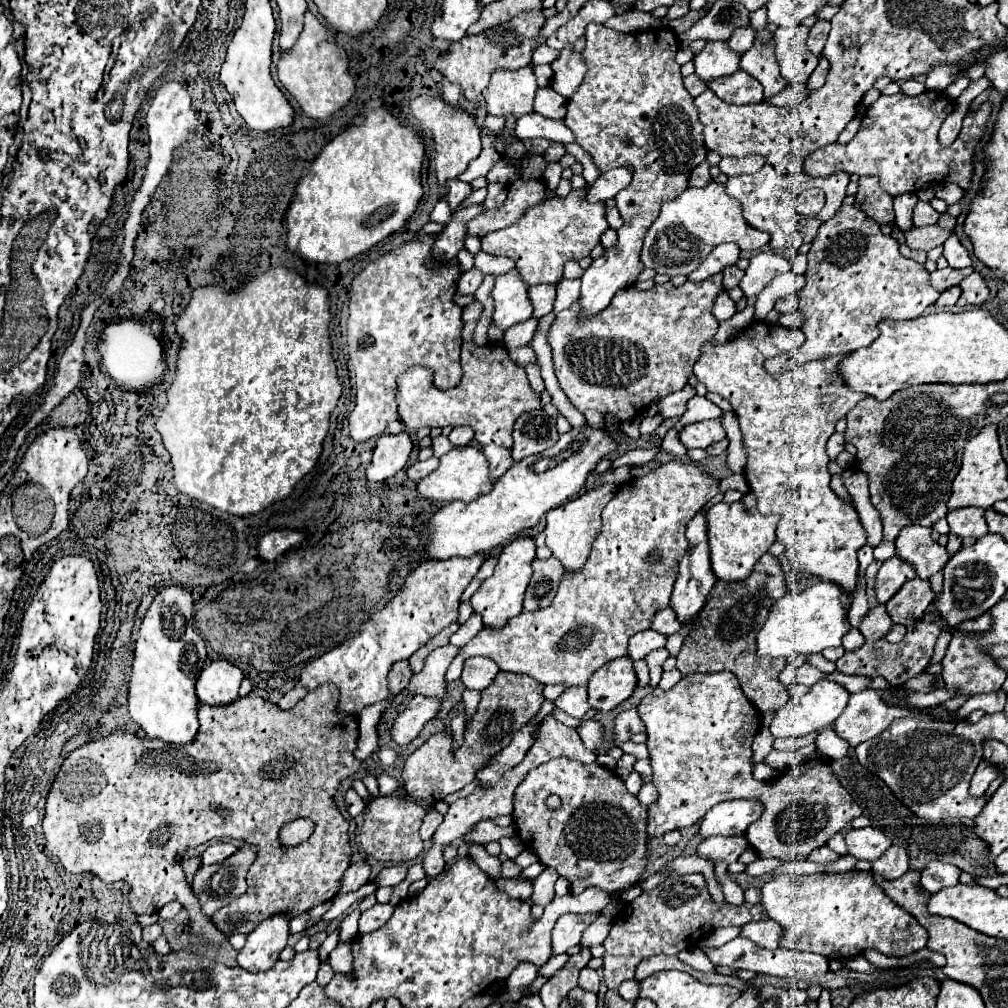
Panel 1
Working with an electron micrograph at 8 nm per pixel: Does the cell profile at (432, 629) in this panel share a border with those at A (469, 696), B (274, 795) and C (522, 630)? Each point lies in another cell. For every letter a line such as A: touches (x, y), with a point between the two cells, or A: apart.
A: apart
B: touches (314, 689)
C: apart

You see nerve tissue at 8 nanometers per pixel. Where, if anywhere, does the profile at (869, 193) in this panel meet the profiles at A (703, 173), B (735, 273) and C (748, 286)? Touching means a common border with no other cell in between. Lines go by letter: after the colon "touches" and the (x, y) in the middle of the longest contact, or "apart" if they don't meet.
A: apart
B: apart
C: apart

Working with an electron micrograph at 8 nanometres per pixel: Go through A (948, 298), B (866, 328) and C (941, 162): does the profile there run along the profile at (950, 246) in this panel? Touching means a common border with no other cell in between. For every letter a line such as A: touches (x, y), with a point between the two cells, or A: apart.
A: apart
B: apart
C: apart

